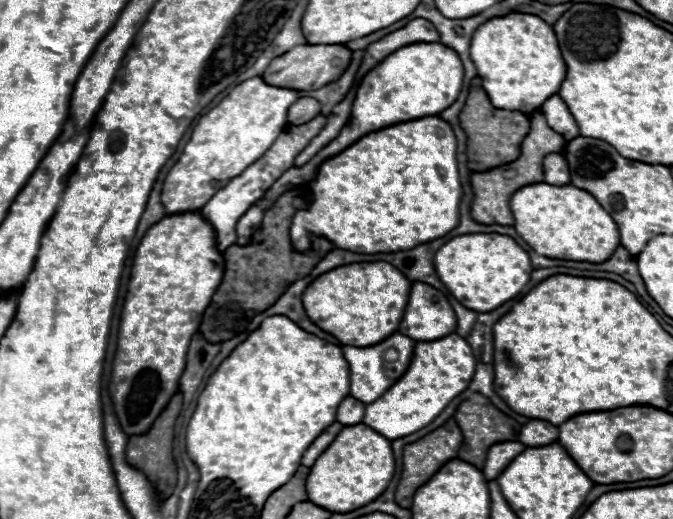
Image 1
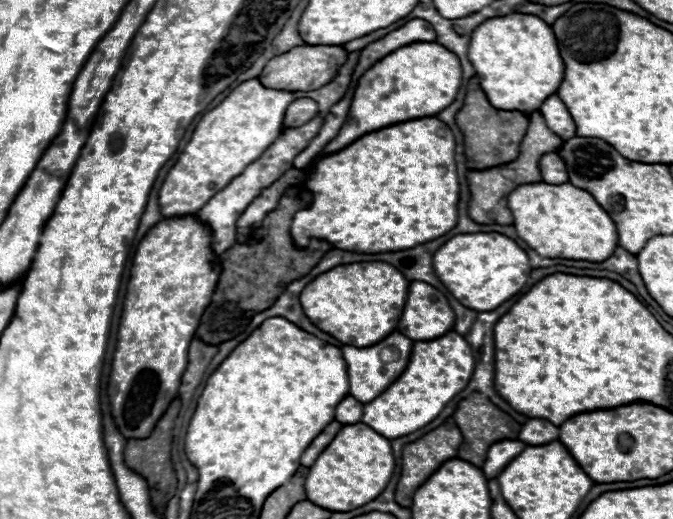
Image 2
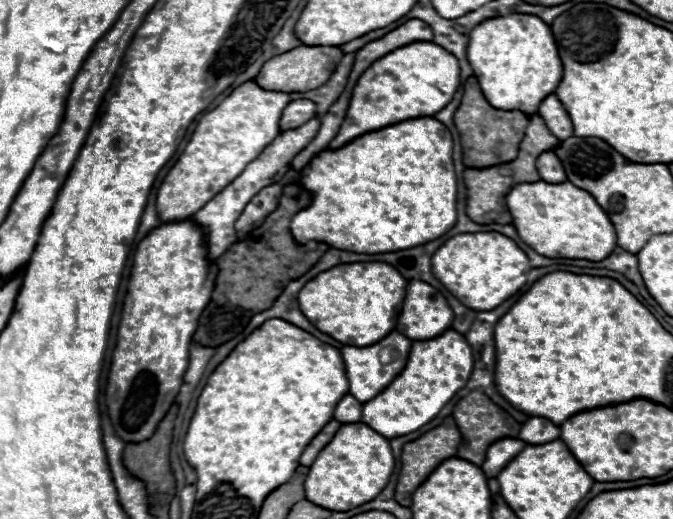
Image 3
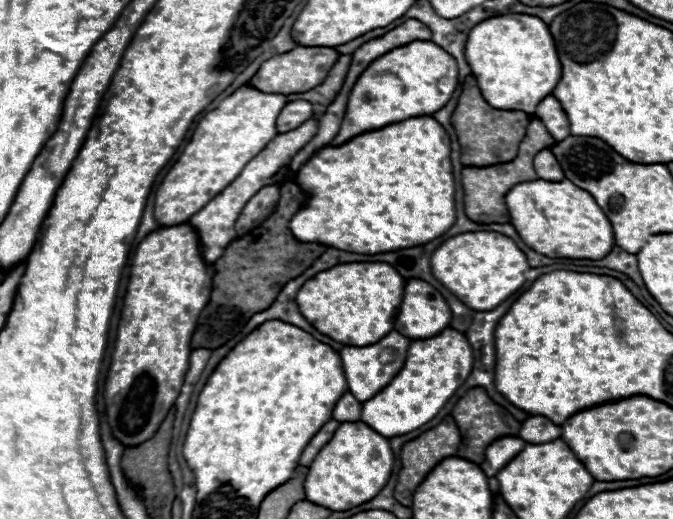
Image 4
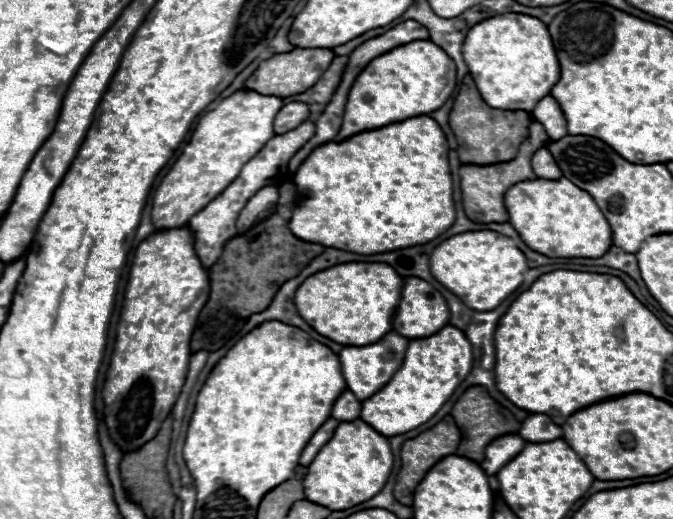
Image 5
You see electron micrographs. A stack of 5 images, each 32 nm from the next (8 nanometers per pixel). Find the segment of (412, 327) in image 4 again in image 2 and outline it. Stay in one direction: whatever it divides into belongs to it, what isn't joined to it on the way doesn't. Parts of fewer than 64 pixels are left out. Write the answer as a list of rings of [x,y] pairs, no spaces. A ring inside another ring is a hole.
[[[424,282],[410,284],[408,302],[398,322],[400,334],[412,340],[434,340],[452,332],[454,322],[456,314],[440,290]]]

